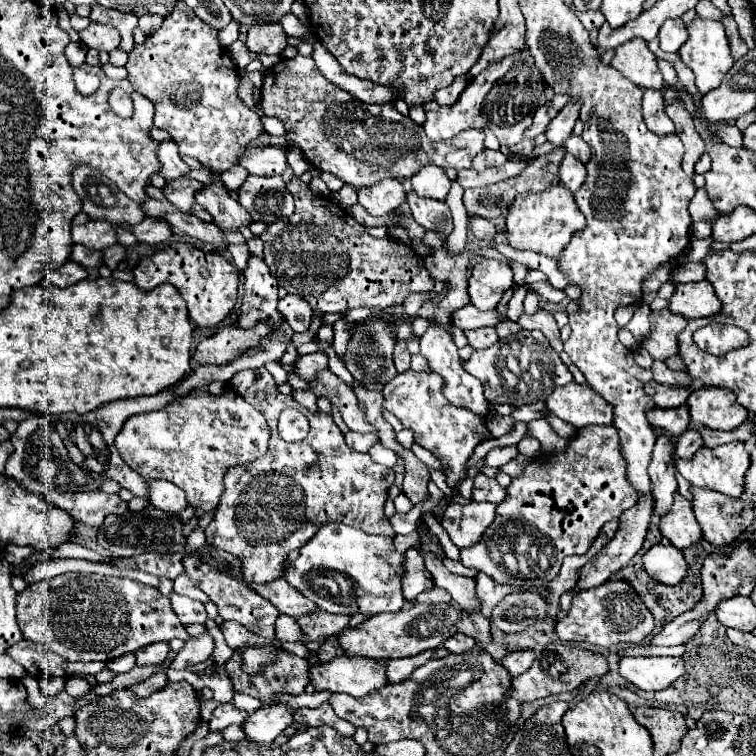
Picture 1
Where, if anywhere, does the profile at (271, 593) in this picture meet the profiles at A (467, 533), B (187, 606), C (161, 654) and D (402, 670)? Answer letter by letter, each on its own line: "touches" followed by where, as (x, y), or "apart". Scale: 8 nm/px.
A: apart
B: apart
C: apart
D: apart

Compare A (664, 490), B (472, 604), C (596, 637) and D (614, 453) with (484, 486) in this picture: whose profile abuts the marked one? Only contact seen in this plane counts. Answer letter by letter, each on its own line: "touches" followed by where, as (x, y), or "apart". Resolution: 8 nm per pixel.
A: apart
B: apart
C: apart
D: touches (503, 497)

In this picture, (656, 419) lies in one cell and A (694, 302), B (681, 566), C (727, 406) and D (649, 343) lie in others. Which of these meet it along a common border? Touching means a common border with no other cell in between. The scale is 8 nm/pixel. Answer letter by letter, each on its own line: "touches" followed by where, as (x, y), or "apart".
A: apart
B: apart
C: touches (689, 412)
D: apart

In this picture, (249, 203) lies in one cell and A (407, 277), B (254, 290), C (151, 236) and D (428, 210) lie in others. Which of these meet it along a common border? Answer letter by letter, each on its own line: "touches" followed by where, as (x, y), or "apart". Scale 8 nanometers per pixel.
A: touches (293, 209)
B: apart
C: apart
D: apart

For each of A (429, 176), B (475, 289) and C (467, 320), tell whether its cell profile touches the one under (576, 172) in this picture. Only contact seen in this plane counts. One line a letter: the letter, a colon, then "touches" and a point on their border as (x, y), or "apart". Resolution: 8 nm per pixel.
A: apart
B: apart
C: apart

